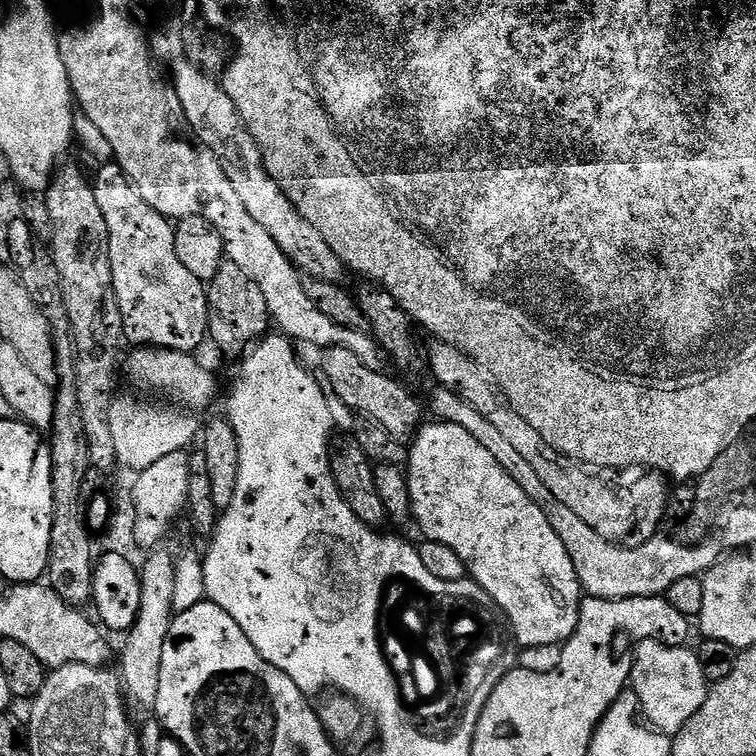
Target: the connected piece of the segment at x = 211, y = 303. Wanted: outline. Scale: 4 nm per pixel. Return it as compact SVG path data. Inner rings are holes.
M225 262L216 277L207 285L208 294L208 336L220 347L224 356L240 358L253 346L260 343L270 332L270 317L266 294L238 266Z

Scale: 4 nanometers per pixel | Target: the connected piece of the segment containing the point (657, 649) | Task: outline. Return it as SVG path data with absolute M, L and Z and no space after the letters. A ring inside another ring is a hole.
M660 639L644 640L634 649L631 691L638 698L643 719L655 731L663 732L669 738L680 732L682 726L686 726L686 722L690 722L690 718L698 714L698 710L702 710L708 697L708 679L706 674L702 674L699 655L690 649L688 646L671 648Z

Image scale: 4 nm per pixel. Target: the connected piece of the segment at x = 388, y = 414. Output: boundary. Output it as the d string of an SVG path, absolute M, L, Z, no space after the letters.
M325 348L323 356L318 363L319 371L324 372L333 386L335 394L342 398L342 402L355 413L357 417L373 420L378 426L382 426L382 430L386 430L395 438L395 440L404 442L416 435L421 427L420 420L420 404L399 384L396 380L391 380L388 376L383 376L383 371L366 366L366 362L362 362L362 358L358 358L358 354L350 354L350 350L345 348Z

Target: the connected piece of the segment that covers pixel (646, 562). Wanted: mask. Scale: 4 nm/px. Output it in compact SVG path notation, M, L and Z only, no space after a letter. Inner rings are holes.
M433 387L432 412L437 421L445 424L457 424L462 426L474 438L478 438L479 444L494 457L494 462L526 490L526 494L538 507L544 511L550 526L554 526L554 534L562 538L562 546L566 546L566 554L570 554L570 562L574 562L574 570L580 579L580 587L593 600L629 600L630 598L646 598L647 596L663 597L676 582L684 578L703 577L725 555L726 549L720 540L704 540L697 548L688 548L687 543L675 538L663 540L657 538L646 542L637 548L622 548L619 544L608 544L602 534L594 534L578 514L573 514L546 486L538 479L538 473L524 461L516 449L509 444L500 431L495 429L470 402L466 402L450 388Z

